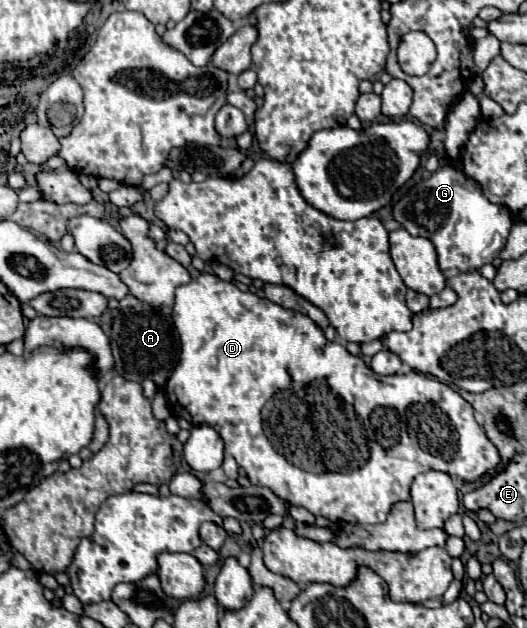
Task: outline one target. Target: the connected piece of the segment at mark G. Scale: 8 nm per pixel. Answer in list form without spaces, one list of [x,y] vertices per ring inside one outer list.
[[[459,163],[439,167],[427,181],[417,183],[393,207],[393,217],[411,235],[429,237],[437,249],[439,267],[457,267],[461,272],[480,269],[499,256],[507,233],[511,231],[511,211],[505,205],[493,205],[481,193],[481,187],[463,177]]]

